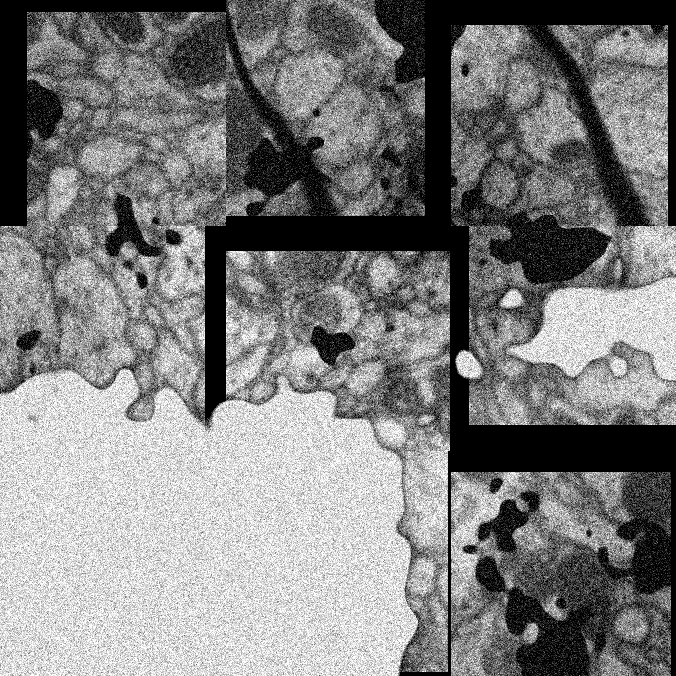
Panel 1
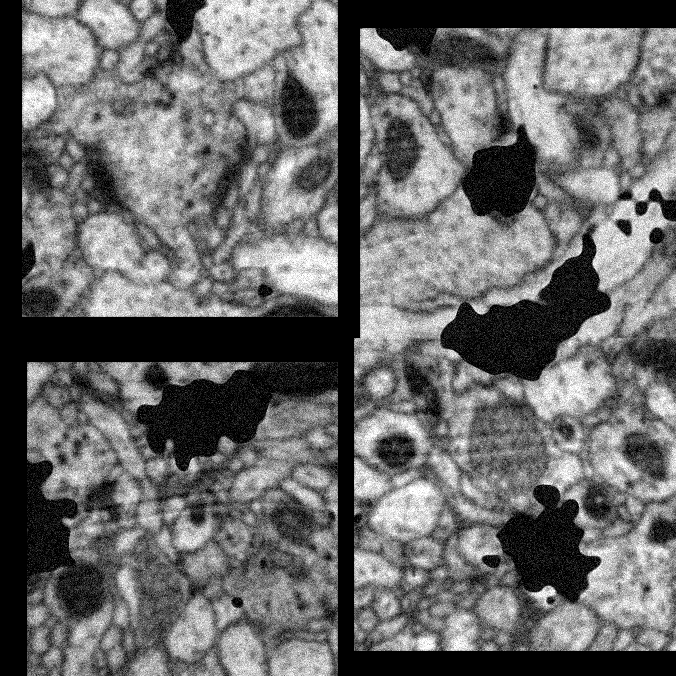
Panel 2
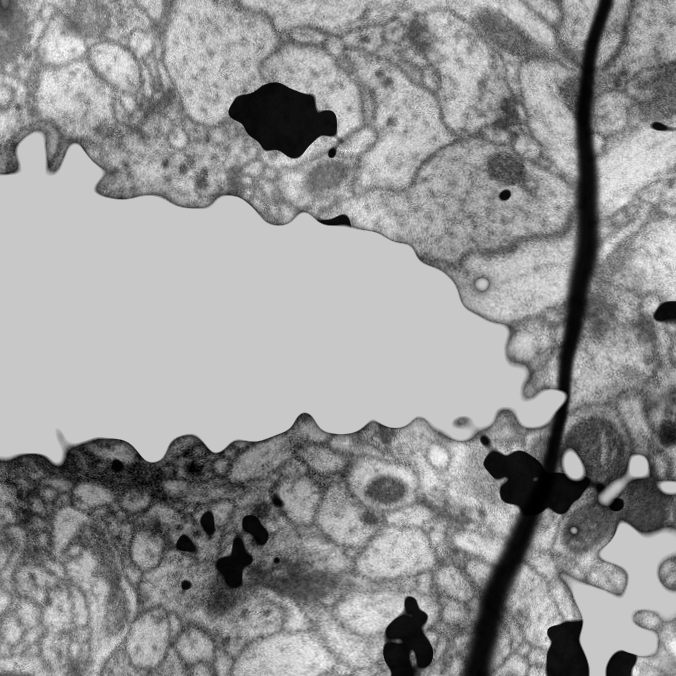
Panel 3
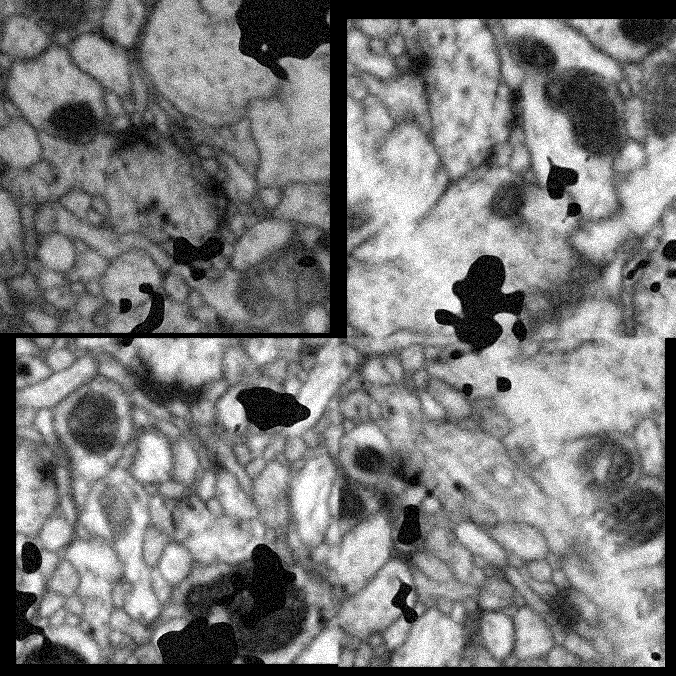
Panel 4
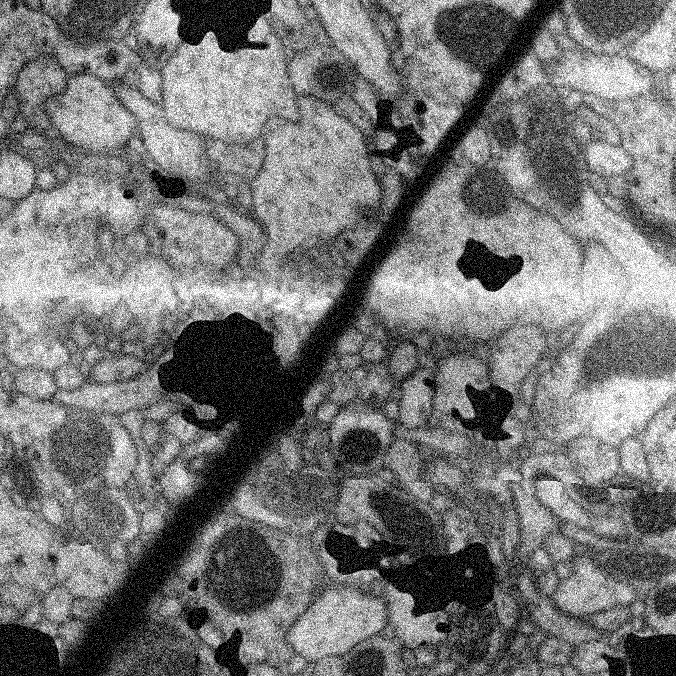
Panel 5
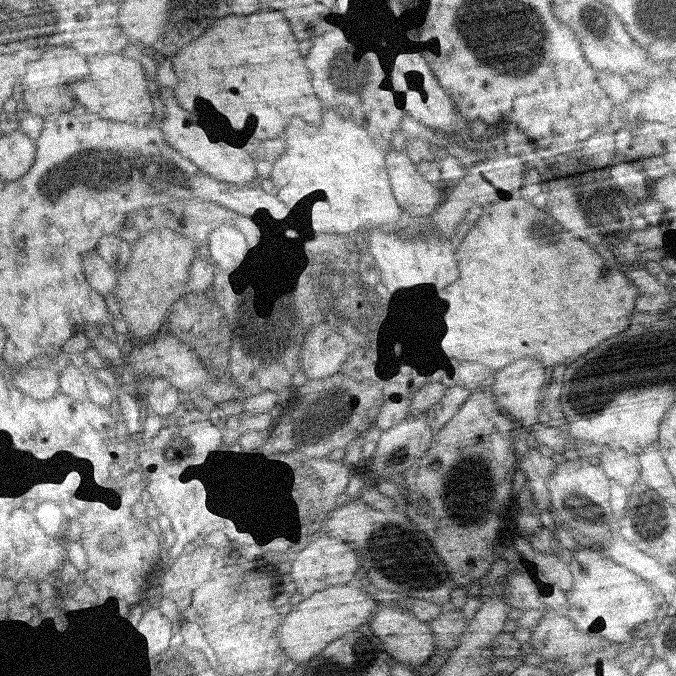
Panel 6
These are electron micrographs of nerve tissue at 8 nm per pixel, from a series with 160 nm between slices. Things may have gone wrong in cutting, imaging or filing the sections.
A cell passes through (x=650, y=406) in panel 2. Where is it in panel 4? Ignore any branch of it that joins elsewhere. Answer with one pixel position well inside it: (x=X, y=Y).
(x=647, y=437)

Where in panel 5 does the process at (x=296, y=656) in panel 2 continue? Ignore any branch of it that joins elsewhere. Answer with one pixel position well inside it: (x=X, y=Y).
(x=344, y=616)

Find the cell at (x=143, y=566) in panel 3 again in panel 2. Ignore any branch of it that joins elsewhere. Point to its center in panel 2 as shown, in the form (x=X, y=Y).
(x=194, y=528)

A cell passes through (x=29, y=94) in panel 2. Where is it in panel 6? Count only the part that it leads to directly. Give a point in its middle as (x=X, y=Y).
(x=11, y=156)

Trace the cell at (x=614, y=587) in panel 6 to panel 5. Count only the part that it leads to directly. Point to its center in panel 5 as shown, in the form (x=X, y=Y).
(x=589, y=590)

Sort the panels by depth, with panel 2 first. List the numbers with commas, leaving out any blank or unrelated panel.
2, 3, 4, 1, 5, 6

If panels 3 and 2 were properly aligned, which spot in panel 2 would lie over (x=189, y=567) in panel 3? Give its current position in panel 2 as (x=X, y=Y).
(x=230, y=560)

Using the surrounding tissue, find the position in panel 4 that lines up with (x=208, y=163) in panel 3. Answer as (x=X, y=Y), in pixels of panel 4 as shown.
(x=189, y=161)

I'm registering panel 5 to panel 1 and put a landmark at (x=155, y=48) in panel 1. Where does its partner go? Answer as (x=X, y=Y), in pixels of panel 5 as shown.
(x=609, y=497)

